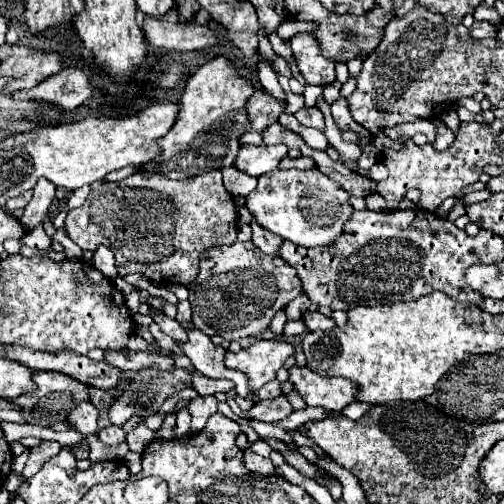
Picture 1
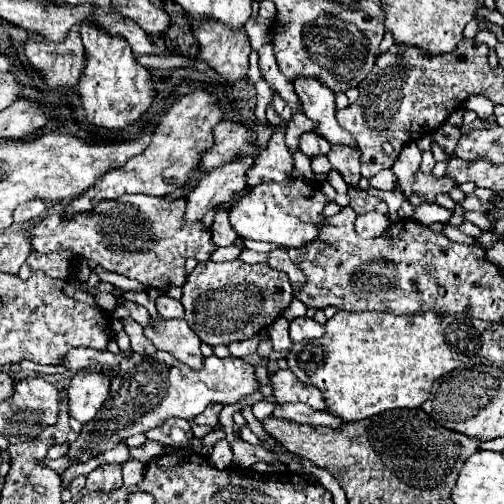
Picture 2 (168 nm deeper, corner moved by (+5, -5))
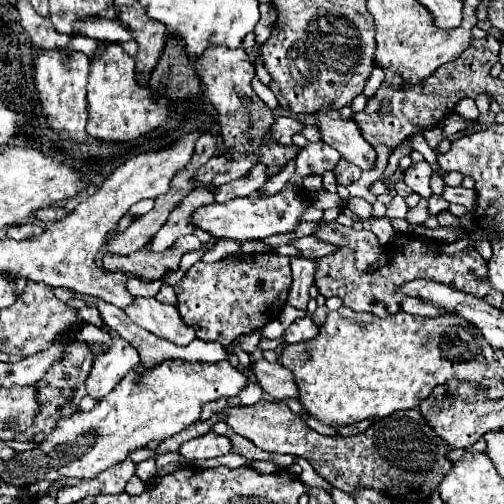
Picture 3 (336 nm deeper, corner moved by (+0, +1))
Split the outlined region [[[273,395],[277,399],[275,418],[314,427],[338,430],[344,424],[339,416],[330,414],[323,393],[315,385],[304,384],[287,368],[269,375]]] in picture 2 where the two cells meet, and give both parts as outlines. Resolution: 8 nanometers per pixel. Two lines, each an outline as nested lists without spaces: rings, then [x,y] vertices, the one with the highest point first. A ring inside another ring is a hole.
[[[287,368],[269,375],[277,403],[303,403],[314,410],[328,411],[323,393],[315,385],[304,384]]]
[[[283,403],[276,404],[273,411],[275,418],[290,420],[297,424],[309,424],[314,427],[330,427],[332,430],[338,430],[344,424],[344,420],[339,416],[330,414],[328,411],[314,410],[308,404],[303,403]]]

